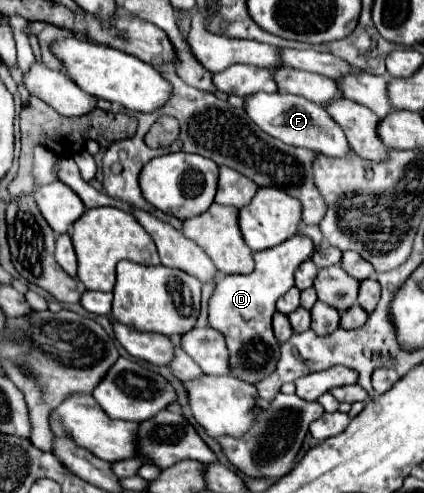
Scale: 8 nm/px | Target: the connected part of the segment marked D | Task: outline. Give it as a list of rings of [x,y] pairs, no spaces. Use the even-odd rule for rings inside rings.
[[[296,233],[286,243],[280,243],[280,247],[272,247],[270,251],[256,251],[256,267],[250,275],[226,275],[216,283],[214,295],[210,299],[208,321],[228,339],[228,347],[232,351],[232,375],[236,379],[258,383],[274,371],[276,359],[280,357],[280,347],[272,333],[276,301],[292,287],[296,269],[308,261],[312,253],[312,239]]]

